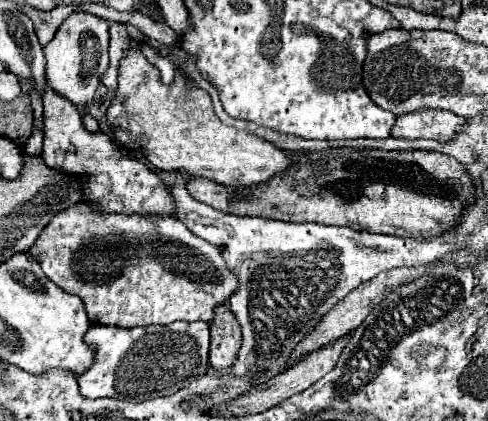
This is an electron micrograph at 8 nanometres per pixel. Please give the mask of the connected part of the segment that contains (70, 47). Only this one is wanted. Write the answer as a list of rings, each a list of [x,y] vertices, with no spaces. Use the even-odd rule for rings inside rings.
[[[74,12],[72,16],[68,16],[44,48],[48,60],[48,86],[78,108],[86,108],[88,104],[92,104],[94,92],[102,82],[102,72],[106,72],[110,64],[108,40],[110,34],[106,20],[86,12]]]

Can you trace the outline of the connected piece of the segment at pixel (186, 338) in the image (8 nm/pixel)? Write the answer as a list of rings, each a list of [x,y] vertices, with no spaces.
[[[172,322],[168,326],[118,328],[94,324],[86,332],[86,342],[96,348],[96,360],[82,376],[78,386],[84,398],[116,398],[126,402],[142,402],[148,398],[174,394],[186,384],[206,374],[210,324],[206,322]]]

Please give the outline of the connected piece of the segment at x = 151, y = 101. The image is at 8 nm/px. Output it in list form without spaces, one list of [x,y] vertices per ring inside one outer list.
[[[140,46],[128,48],[120,64],[118,94],[106,112],[115,141],[142,154],[154,168],[164,172],[186,172],[216,180],[232,188],[250,188],[292,168],[290,156],[274,144],[250,132],[240,132],[220,122],[210,96],[196,84],[178,76],[170,86],[160,82],[158,70],[142,56]]]

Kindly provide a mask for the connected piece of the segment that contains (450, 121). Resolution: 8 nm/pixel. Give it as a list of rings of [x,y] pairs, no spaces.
[[[424,108],[418,112],[408,112],[396,118],[394,128],[390,130],[392,138],[428,138],[438,142],[450,142],[456,138],[456,132],[466,124],[466,118],[456,116],[450,110],[432,110]]]

